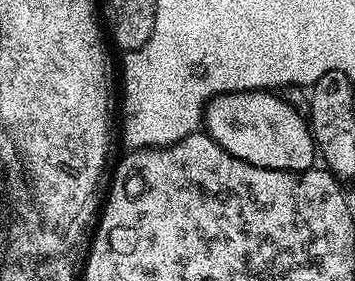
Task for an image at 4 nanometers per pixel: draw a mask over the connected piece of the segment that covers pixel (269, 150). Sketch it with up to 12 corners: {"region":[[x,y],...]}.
{"region":[[270,90],[224,92],[204,131],[261,168],[316,164],[307,117]]}

